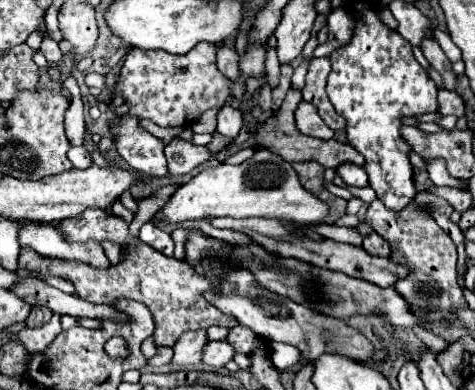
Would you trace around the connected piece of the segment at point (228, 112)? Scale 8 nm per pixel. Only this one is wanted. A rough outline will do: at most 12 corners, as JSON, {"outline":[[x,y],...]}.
{"outline":[[234,97],[226,99],[217,112],[217,130],[231,140],[243,126],[241,110],[231,108]]}

